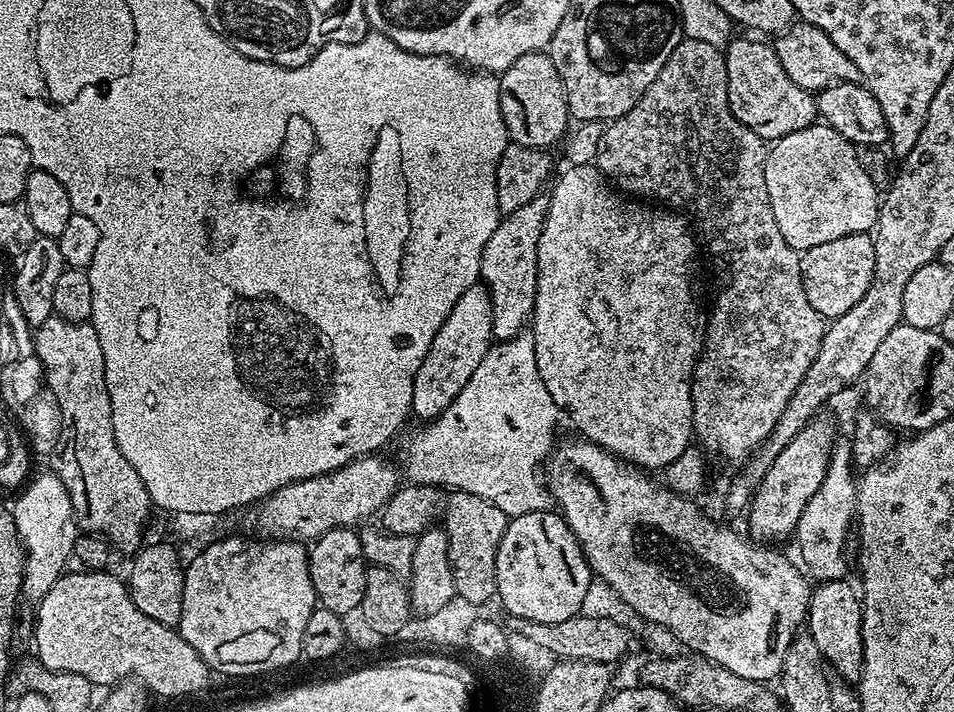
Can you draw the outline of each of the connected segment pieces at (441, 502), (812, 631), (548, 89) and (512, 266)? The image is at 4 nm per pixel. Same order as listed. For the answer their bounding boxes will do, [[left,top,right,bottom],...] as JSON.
[[378,482,509,604],[806,578,864,682],[498,51,570,150],[480,196,548,341]]

